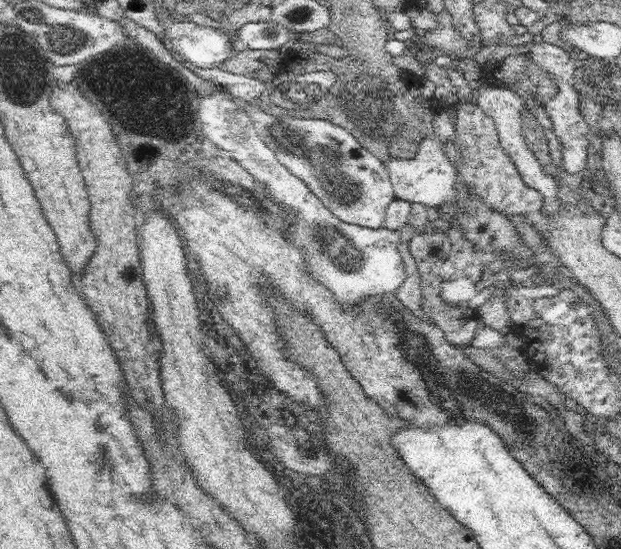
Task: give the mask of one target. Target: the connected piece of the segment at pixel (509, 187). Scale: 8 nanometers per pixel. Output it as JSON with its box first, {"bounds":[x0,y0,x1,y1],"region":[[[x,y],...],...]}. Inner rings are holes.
{"bounds":[454,100,542,215],"region":[[[474,100],[458,101],[454,104],[454,111],[456,116],[454,140],[461,153],[457,165],[459,179],[463,179],[464,183],[467,183],[467,186],[471,187],[474,193],[494,211],[506,215],[524,215],[531,211],[541,211],[542,194],[524,183],[516,169],[516,164],[504,153],[492,117],[486,115]]]}

